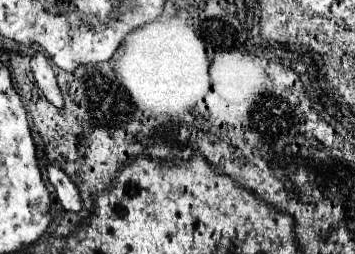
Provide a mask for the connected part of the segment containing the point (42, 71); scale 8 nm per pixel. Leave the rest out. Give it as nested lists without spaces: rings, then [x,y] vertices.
[[[35,53],[31,57],[31,71],[35,75],[35,81],[39,85],[39,89],[43,91],[43,95],[55,105],[55,107],[61,107],[63,105],[63,97],[61,97],[61,91],[57,87],[57,79],[51,71],[51,65],[47,61],[45,55],[41,53]]]

